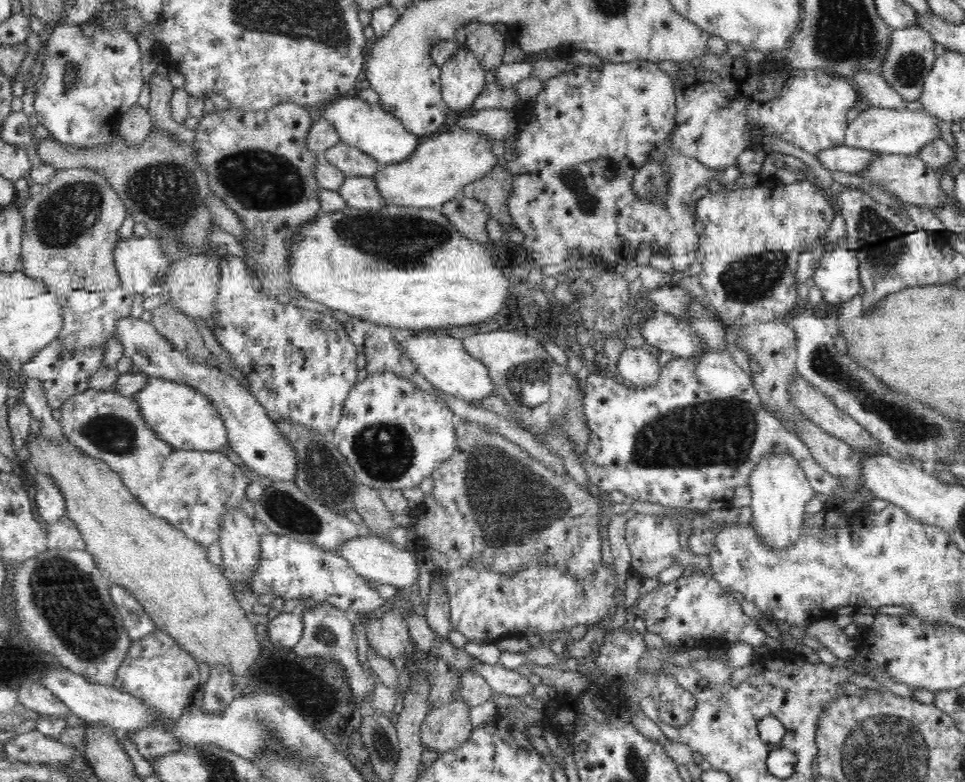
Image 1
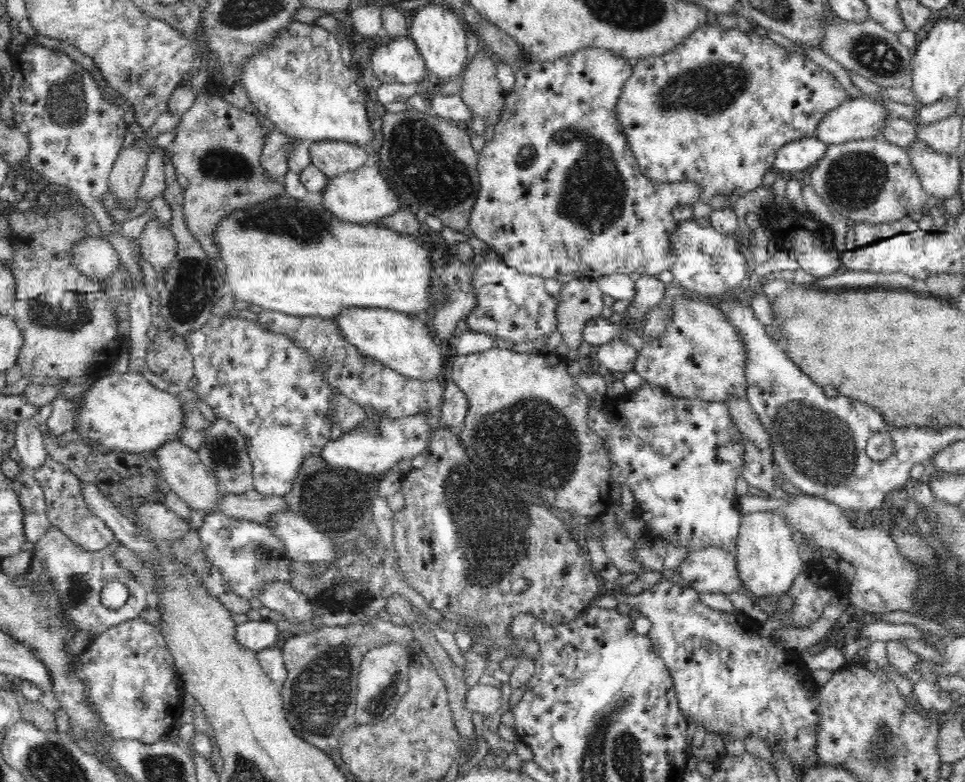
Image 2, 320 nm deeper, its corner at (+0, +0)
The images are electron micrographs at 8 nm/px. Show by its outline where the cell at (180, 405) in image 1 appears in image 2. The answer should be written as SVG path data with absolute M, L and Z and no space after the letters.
M137 372L97 378L90 390L78 396L85 404L76 432L87 439L89 446L98 447L103 452L158 450L168 442L180 440L180 434L186 428L186 410L177 393L176 388L160 390Z

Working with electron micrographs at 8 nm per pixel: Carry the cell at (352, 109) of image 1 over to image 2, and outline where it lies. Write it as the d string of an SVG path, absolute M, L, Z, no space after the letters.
M295 21L280 32L280 40L274 48L262 50L252 56L244 68L244 82L240 84L257 113L269 118L276 129L294 138L314 141L345 141L354 146L370 146L374 142L374 130L366 108L366 94L356 84L356 75L346 67L340 55L340 44L329 30L314 23Z

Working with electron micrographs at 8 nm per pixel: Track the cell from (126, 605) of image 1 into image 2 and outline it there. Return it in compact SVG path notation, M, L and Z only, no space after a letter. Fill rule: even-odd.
M52 525L48 528L46 536L36 542L36 550L34 550L34 556L32 556L31 566L28 570L28 584L40 581L43 585L48 577L52 577L56 583L56 589L62 595L64 611L68 613L68 619L73 622L73 626L79 628L79 631L84 630L98 636L114 626L119 626L122 622L141 617L151 606L147 594L149 586L137 581L128 569L120 567L114 557L114 550L119 544L119 541L114 540L110 546L102 550L87 551ZM112 581L120 581L130 589L128 602L118 610L106 608L100 602L100 591L108 582Z

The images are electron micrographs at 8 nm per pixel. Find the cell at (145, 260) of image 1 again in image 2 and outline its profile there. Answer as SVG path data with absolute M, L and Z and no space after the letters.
M86 237L72 250L72 259L78 269L92 278L114 278L118 274L121 258L117 250L105 239Z

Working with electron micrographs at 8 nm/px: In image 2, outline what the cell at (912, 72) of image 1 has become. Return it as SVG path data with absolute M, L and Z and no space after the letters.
M826 17L824 29L826 29L824 34L826 40L822 50L846 69L860 73L864 78L887 90L892 87L910 87L913 83L912 62L915 54L912 54L910 48L900 42L900 36L897 33L886 29L872 18L858 24Z

